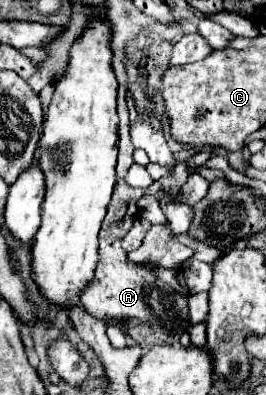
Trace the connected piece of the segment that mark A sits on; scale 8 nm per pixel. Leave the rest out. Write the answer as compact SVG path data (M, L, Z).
M197 153L177 165L177 177L167 175L159 181L153 181L153 185L147 189L133 189L127 183L119 183L115 187L113 199L107 207L107 215L103 219L103 227L99 233L99 263L95 269L95 279L81 295L81 305L91 317L103 321L105 325L115 325L115 323L121 323L127 319L137 319L139 325L127 327L125 333L141 347L179 345L179 337L185 331L189 331L189 327L191 327L187 295L177 293L171 285L165 285L165 281L161 281L157 275L151 273L151 269L160 267L158 263L147 262L142 267L127 259L123 253L123 247L121 247L121 239L123 239L125 231L131 229L131 225L139 213L137 201L143 195L155 195L157 199L161 199L165 195L175 197L191 174L190 169L205 165L209 159L210 154Z

